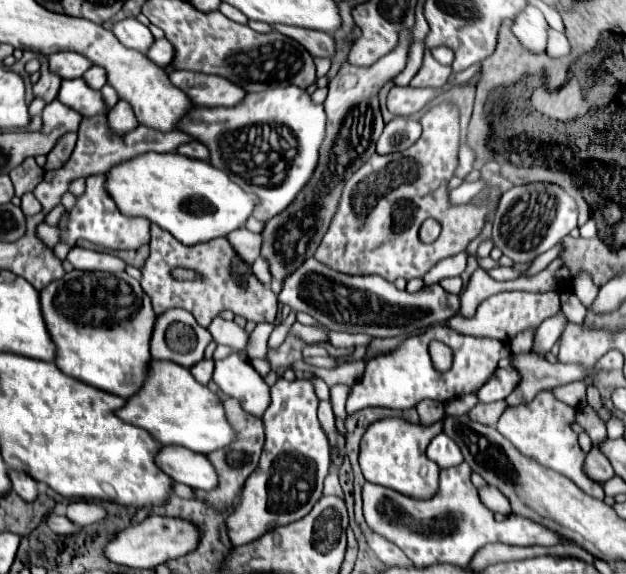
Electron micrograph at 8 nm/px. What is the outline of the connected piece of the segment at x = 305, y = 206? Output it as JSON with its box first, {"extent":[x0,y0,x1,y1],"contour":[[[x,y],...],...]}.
{"extent":[261,29,413,279],"contour":[[[411,29],[401,31],[399,45],[387,57],[379,59],[371,67],[351,67],[349,63],[343,63],[341,71],[331,79],[329,95],[325,99],[327,139],[323,141],[319,167],[315,169],[311,183],[307,183],[307,187],[299,193],[299,199],[295,199],[295,203],[291,203],[291,207],[287,207],[283,215],[269,219],[263,229],[261,255],[267,257],[273,277],[285,279],[289,271],[295,271],[299,263],[303,263],[307,257],[315,253],[319,239],[325,235],[327,223],[335,213],[339,191],[343,189],[345,179],[375,153],[375,143],[383,131],[379,91],[383,89],[383,85],[391,83],[391,79],[395,79],[395,75],[399,75],[405,69],[411,41],[413,41],[413,31]]]}

